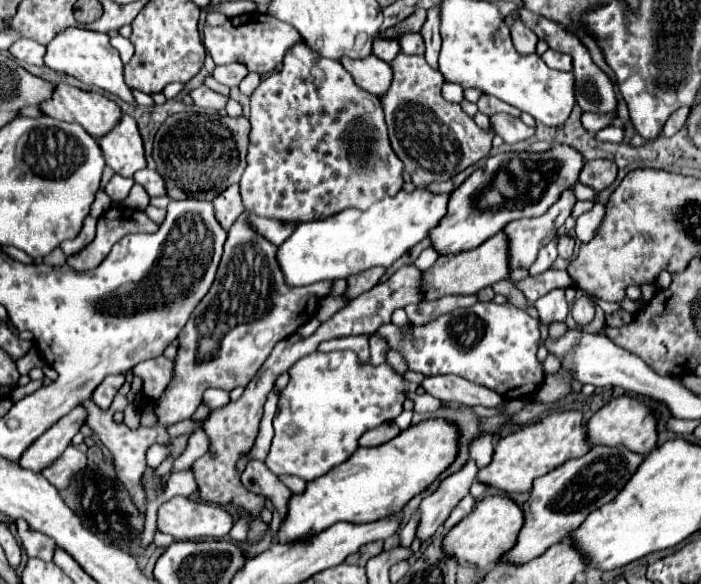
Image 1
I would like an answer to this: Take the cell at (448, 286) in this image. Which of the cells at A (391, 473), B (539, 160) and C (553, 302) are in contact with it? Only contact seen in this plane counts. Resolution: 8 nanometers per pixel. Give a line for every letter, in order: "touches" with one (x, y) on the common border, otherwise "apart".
A: apart
B: touches (473, 247)
C: apart

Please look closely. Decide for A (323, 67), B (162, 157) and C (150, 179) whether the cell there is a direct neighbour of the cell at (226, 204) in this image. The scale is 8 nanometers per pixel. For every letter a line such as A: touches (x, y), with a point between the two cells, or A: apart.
A: touches (241, 196)
B: touches (225, 189)
C: apart

